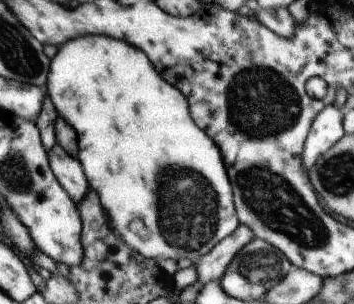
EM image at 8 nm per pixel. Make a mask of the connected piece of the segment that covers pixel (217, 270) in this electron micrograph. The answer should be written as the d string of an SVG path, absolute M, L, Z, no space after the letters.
M240 223L234 233L227 235L198 262L192 264L196 271L195 281L200 281L200 285L208 282L217 283L234 255L254 237L252 231Z

